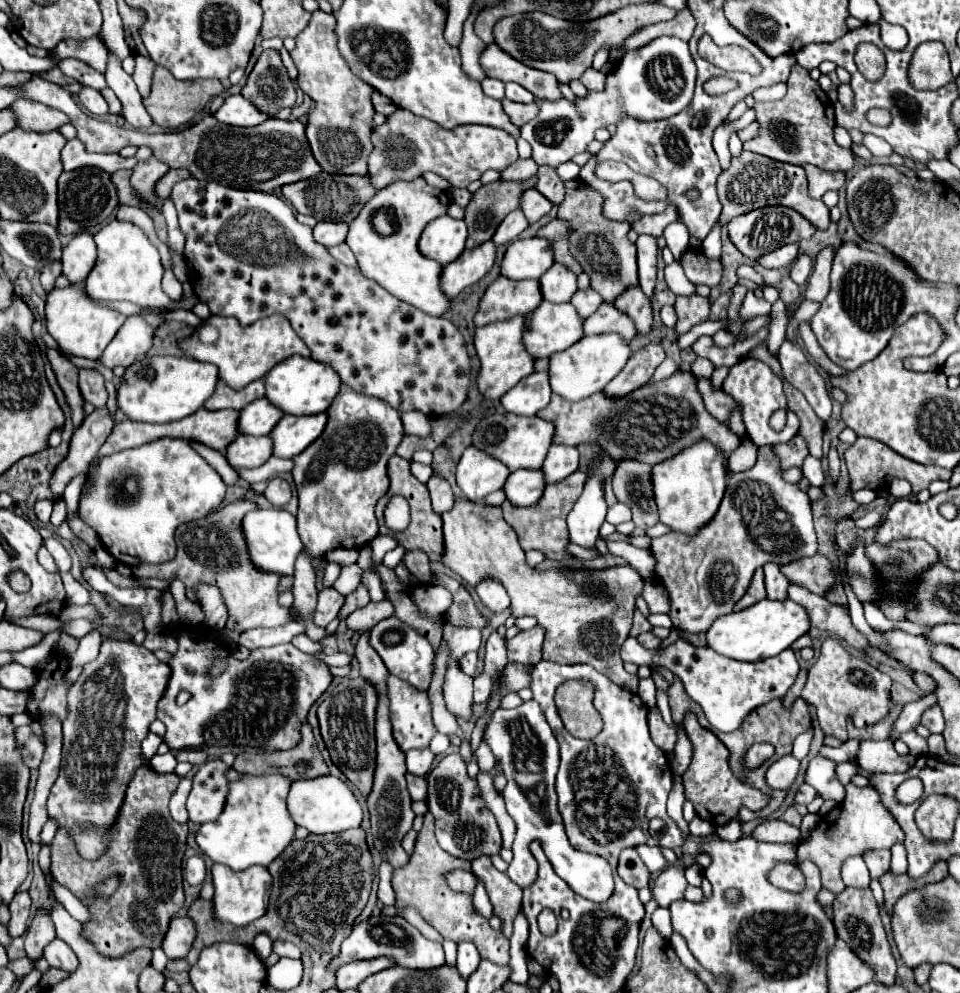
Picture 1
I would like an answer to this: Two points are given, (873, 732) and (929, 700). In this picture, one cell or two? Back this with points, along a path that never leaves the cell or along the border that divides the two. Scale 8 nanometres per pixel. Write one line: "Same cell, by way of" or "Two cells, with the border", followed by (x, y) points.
Two cells, with the border (889, 738), (893, 729), (893, 722), (897, 721), (897, 718), (901, 715), (901, 710), (903, 710), (905, 706)

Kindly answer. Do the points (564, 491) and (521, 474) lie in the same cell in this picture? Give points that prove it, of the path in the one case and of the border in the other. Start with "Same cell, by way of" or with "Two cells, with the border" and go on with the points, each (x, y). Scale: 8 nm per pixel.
Two cells, with the border (506, 500), (518, 507), (535, 505), (542, 498), (547, 484)

